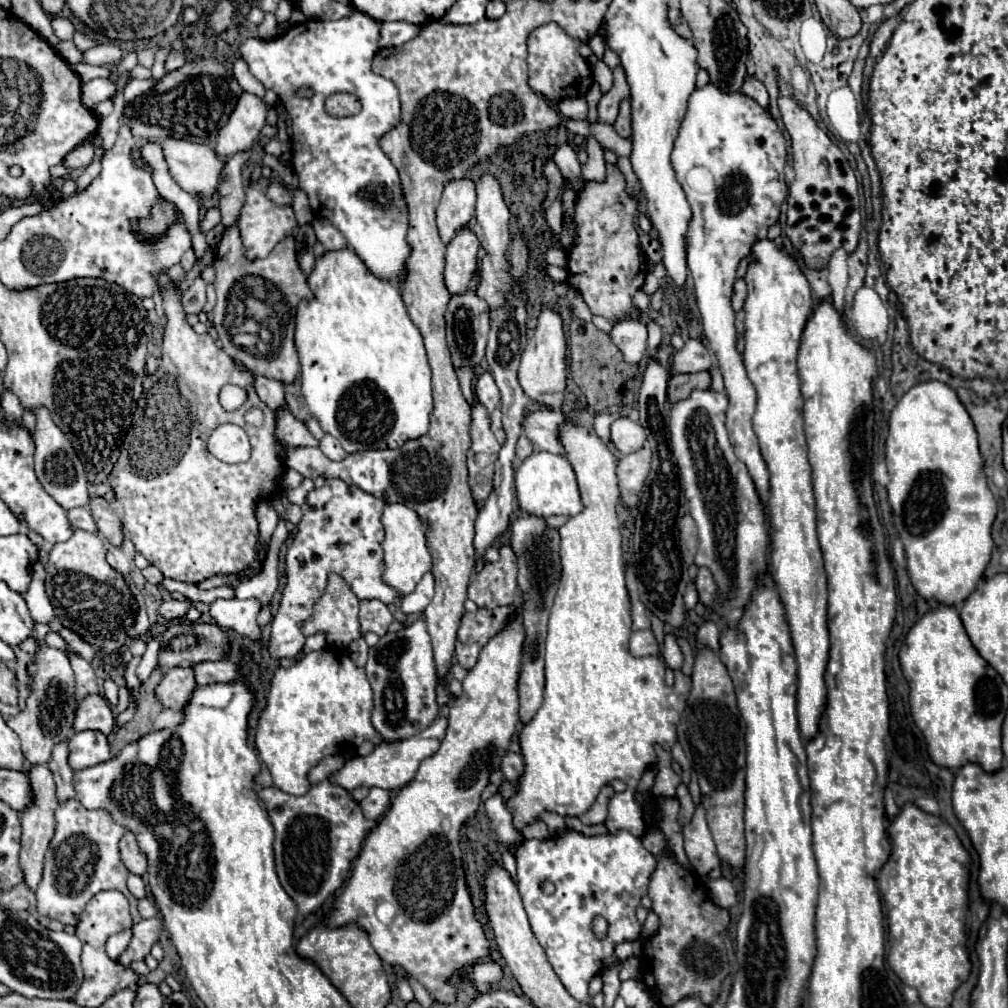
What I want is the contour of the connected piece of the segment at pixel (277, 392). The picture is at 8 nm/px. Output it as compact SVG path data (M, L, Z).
M254 373L254 389L256 389L258 397L272 411L276 411L276 407L284 405L284 391L282 391L282 383L280 381L274 381L270 377L262 377L262 375Z

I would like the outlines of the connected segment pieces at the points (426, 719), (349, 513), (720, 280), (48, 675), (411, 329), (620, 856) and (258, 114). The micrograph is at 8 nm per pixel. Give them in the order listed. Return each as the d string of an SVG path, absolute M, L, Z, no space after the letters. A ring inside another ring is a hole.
M416 619L398 633L386 633L378 645L370 649L366 675L374 689L372 725L380 731L384 741L406 739L426 729L440 707L436 703L436 665L432 657L432 643L426 631L426 619Z
M334 477L322 487L314 487L302 507L302 519L296 525L296 533L288 543L286 551L286 587L282 591L280 607L272 619L272 635L268 641L268 651L274 659L294 657L304 647L302 625L312 617L316 601L322 597L328 585L330 573L338 573L350 585L358 599L378 599L384 605L392 605L400 593L390 589L382 581L382 541L384 527L380 515L384 501L376 499L356 485Z
M714 83L694 89L672 151L676 177L692 209L692 219L686 231L688 269L696 287L704 335L710 339L712 353L724 377L726 395L730 399L726 429L738 459L748 467L764 507L766 493L770 493L770 471L766 469L766 461L762 461L758 439L752 429L756 391L746 375L742 355L736 351L736 329L730 297L740 259L750 255L752 243L756 239L764 239L768 227L780 217L782 201L788 195L784 181L786 157L786 141L778 129L778 123L752 97L746 97L740 91L726 93Z
M34 623L34 637L38 641L38 649L34 651L34 659L26 665L28 671L28 699L26 709L18 715L6 719L8 727L20 737L24 759L32 765L46 765L50 761L50 753L54 745L68 741L74 733L74 713L78 709L76 699L76 677L70 667L70 659L64 651L52 649L46 645L46 635L50 627L44 623Z
M352 249L326 251L322 257L318 257L312 273L308 275L308 285L310 285L314 297L300 301L300 305L296 309L296 331L294 331L294 339L296 339L298 357L300 357L302 395L304 395L306 403L308 403L308 407L310 407L310 413L320 421L320 427L326 433L334 435L342 443L342 447L346 449L346 453L356 453L356 451L364 451L364 449L398 449L408 439L422 437L428 431L428 421L430 421L430 413L432 413L430 365L428 365L428 359L426 359L422 335L416 329L416 325L410 321L410 317L406 313L406 307L404 307L404 303L400 299L398 287L392 285L392 281L380 279L374 273L370 273L370 269L364 265L364 261Z
M572 829L546 841L522 841L514 855L518 863L518 889L532 933L544 947L544 953L566 991L580 1003L590 1005L588 983L604 969L604 961L608 961L606 957L612 957L614 945L640 937L640 923L634 913L640 899L646 895L650 875L656 869L656 857L644 849L640 837L634 837L628 831L584 837ZM544 879L554 883L552 895L544 895L540 889ZM596 915L602 915L608 921L608 933L602 939L592 931Z
M244 91L238 97L238 103L234 111L230 113L226 125L218 131L214 151L220 159L226 159L228 155L234 155L238 151L250 149L254 141L258 139L260 129L266 123L266 105L260 97Z

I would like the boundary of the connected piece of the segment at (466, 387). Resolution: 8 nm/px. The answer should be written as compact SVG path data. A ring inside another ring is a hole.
M460 367L458 371L458 379L460 379L460 387L464 397L468 399L468 403L474 403L474 393L472 393L472 381L474 381L474 371L470 367Z

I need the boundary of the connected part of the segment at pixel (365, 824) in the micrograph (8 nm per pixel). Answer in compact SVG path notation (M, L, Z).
M320 781L302 797L284 793L276 787L260 789L258 797L262 797L276 831L276 873L282 889L298 907L296 923L300 925L308 913L320 909L344 883L368 831L376 823L362 815L360 805L346 789L330 781Z

